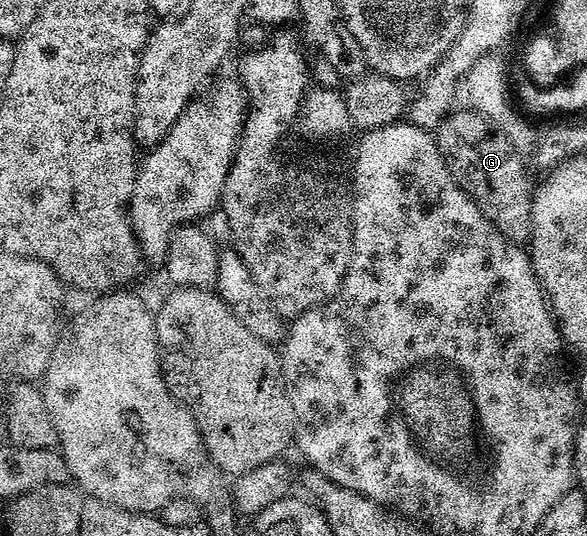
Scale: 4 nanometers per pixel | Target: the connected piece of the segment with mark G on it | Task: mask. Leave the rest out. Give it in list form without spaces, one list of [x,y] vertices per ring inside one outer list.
[[[464,108],[461,114],[456,113],[449,113],[434,132],[436,147],[452,179],[506,240],[531,243],[534,181],[524,167],[525,155],[518,153],[512,141],[475,110]]]

